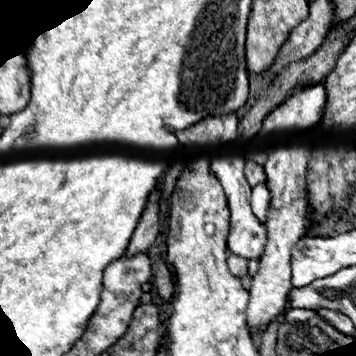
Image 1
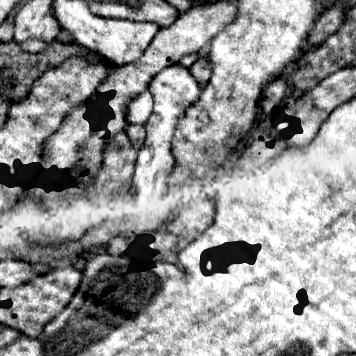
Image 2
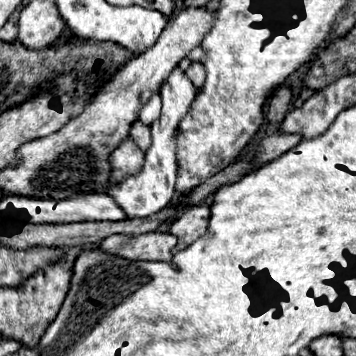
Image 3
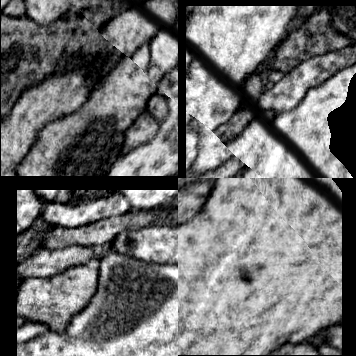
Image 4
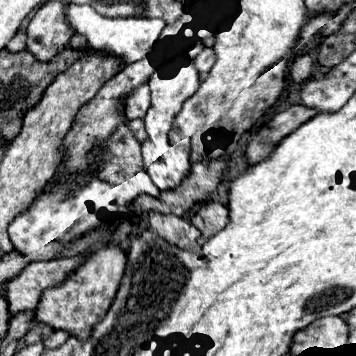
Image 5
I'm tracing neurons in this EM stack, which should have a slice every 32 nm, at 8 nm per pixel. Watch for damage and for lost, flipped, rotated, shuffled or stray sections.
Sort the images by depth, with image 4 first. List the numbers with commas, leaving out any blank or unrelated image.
4, 3, 1, 2, 5

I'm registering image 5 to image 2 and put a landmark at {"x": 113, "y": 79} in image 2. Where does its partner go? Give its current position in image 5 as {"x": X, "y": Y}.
{"x": 119, "y": 77}

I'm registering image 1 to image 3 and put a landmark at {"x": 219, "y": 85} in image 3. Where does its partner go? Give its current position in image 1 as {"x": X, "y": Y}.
{"x": 215, "y": 268}

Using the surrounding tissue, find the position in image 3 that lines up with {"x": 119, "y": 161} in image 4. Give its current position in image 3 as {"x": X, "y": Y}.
{"x": 114, "y": 183}

